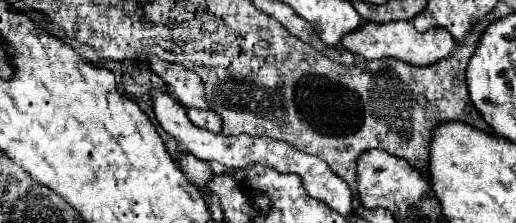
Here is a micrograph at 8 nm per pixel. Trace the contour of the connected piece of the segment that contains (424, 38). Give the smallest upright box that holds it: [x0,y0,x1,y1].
[343,21,455,67]

